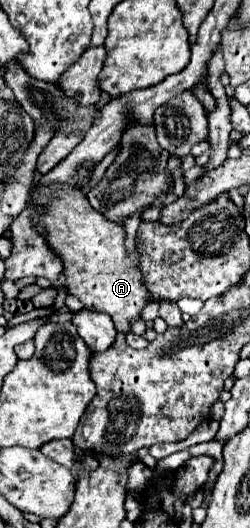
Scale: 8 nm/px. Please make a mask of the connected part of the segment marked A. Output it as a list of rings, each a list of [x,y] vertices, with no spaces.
[[[51,185],[33,195],[33,201],[45,209],[45,215],[33,219],[33,223],[37,231],[47,237],[49,247],[63,259],[67,291],[87,309],[107,313],[119,333],[131,333],[131,323],[141,317],[141,311],[149,303],[151,295],[143,283],[139,267],[141,251],[125,249],[125,227],[97,213],[89,205],[87,197],[71,185]]]

